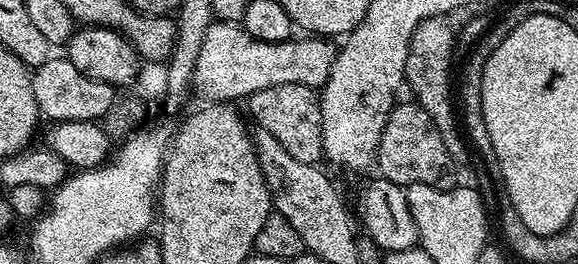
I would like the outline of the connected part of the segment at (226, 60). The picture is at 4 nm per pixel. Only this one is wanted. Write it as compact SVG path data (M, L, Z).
M213 22L205 32L205 38L201 43L200 57L191 75L191 84L207 102L239 102L249 98L255 92L260 92L273 86L282 84L300 84L316 90L322 89L331 74L331 67L335 62L336 45L327 38L292 38L285 42L261 42L253 38L239 24L225 24Z

